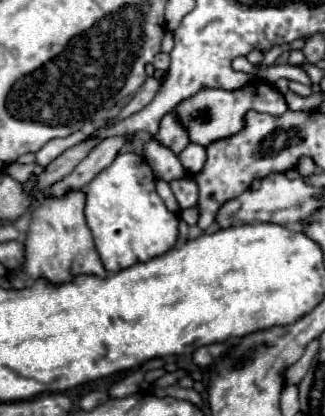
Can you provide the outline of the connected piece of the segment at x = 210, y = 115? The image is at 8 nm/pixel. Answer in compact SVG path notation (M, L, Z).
M254 77L250 83L246 83L240 89L226 91L226 89L210 89L202 87L196 95L180 101L172 113L178 117L180 125L186 129L190 143L196 145L210 145L218 139L232 137L244 129L244 117L248 111L260 111L260 113L270 113L270 115L282 115L288 109L284 95L276 89L276 85Z

